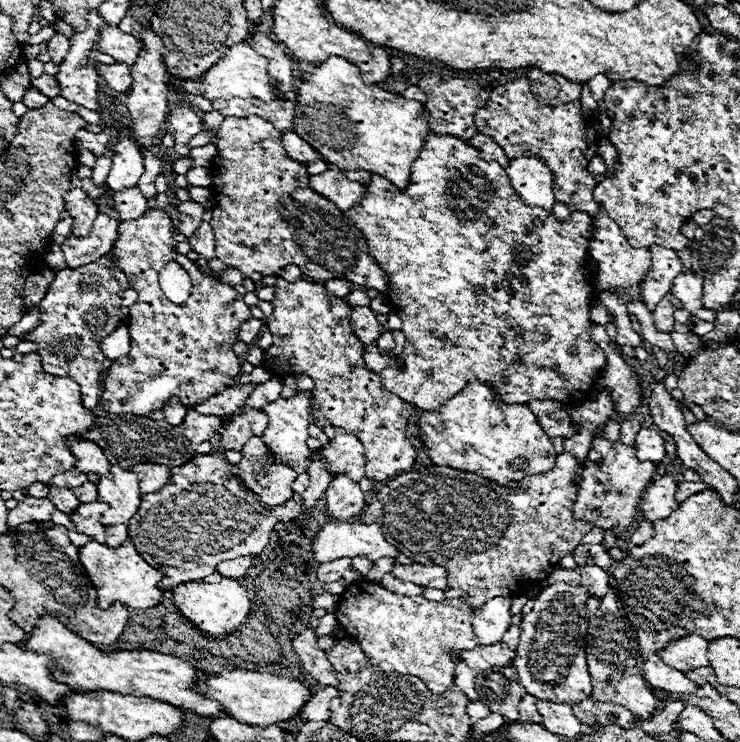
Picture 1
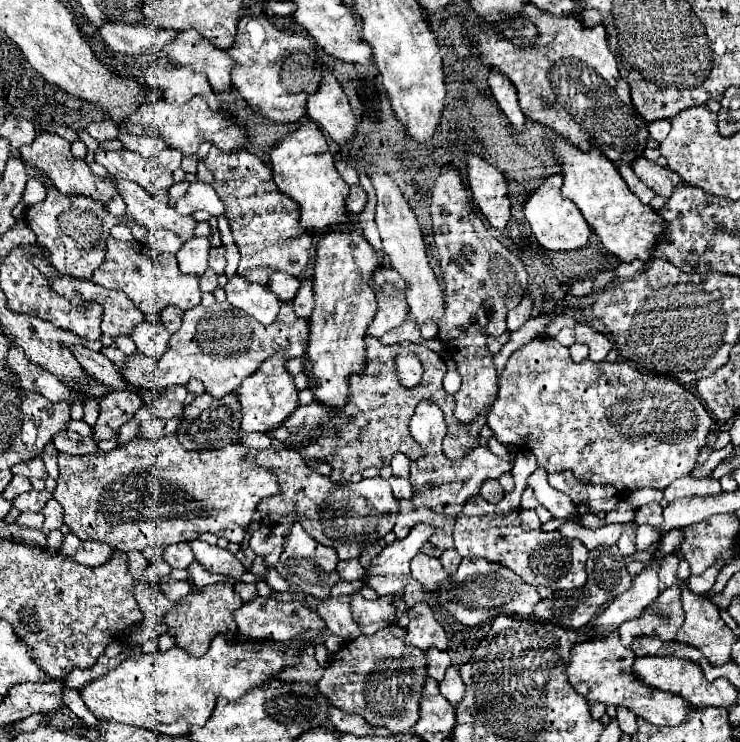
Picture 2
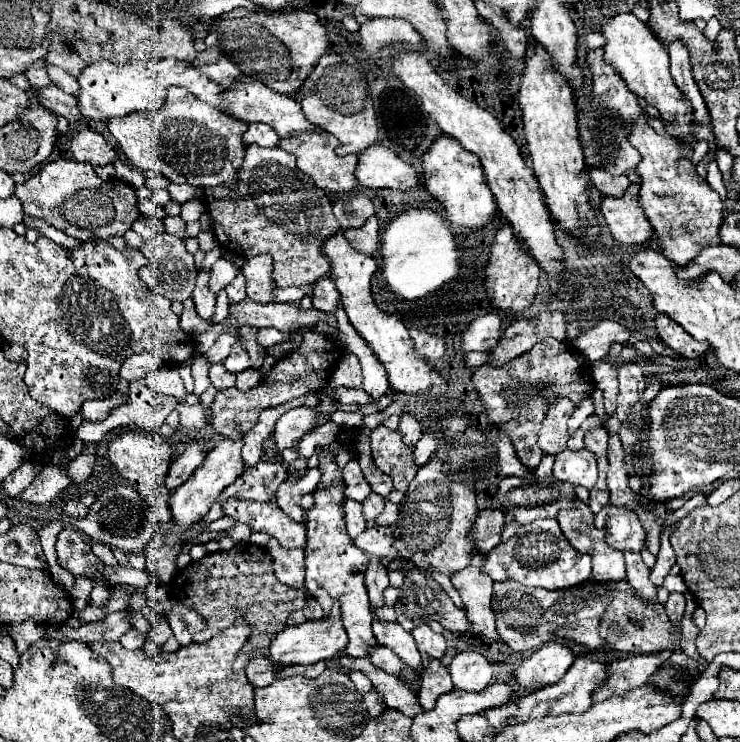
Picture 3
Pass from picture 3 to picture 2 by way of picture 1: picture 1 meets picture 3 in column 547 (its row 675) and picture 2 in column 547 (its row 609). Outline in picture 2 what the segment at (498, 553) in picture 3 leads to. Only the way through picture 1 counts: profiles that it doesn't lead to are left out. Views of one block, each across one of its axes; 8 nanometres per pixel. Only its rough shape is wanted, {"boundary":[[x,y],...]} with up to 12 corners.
{"boundary":[[516,486],[456,516],[462,558],[488,558],[552,590],[586,584],[588,550],[522,530]]}

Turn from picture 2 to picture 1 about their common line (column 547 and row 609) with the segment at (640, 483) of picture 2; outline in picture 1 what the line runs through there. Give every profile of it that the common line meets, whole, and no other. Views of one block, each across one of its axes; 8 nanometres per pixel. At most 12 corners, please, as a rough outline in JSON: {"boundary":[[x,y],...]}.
{"boundary":[[360,580],[336,610],[376,670],[454,682],[478,640],[464,598]]}

